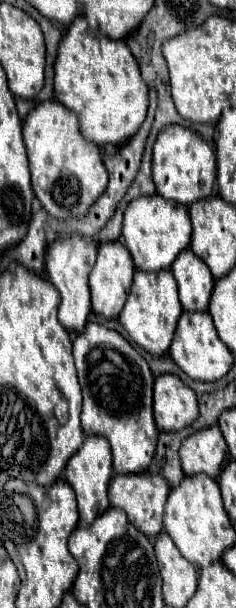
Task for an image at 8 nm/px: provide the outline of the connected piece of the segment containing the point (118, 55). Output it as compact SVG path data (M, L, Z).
M81 16L67 28L67 34L63 36L59 44L59 54L55 60L55 98L65 108L77 112L81 132L89 142L99 144L99 146L103 144L121 146L131 136L135 136L135 132L145 120L147 104L149 104L149 88L145 80L141 78L139 64L133 58L127 44L123 40L111 40L109 36L103 36L99 32L97 22L91 22Z

